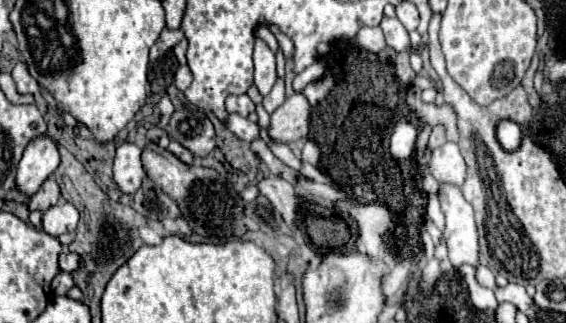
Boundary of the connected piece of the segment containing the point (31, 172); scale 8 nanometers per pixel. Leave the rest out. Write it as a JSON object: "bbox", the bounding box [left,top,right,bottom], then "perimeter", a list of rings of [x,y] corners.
{"bbox":[16,135,60,195],"perimeter":[[[40,135],[34,141],[28,143],[20,165],[18,165],[18,175],[16,183],[18,189],[26,195],[34,195],[40,185],[56,171],[60,165],[60,153],[58,145],[50,135]]]}

